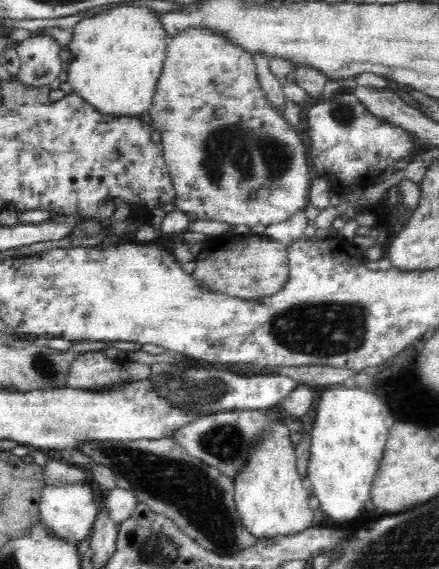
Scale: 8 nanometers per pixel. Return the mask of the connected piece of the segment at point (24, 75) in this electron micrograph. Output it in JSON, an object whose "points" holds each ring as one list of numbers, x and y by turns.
{"points":[[37,32,16,47,20,57,17,80,23,87,55,86,65,72,64,49,51,33]]}

